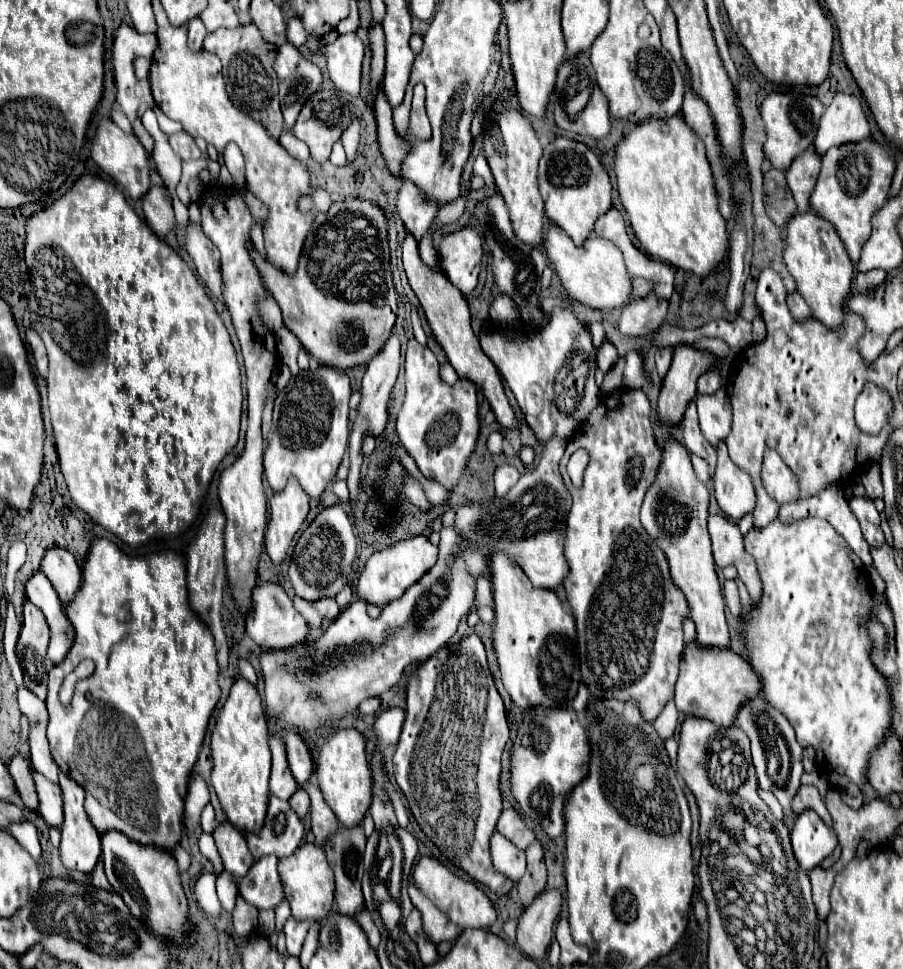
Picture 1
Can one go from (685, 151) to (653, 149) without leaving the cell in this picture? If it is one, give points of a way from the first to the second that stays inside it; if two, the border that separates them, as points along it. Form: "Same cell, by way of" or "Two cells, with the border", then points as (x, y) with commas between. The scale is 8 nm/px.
Same cell, by way of (669, 151)

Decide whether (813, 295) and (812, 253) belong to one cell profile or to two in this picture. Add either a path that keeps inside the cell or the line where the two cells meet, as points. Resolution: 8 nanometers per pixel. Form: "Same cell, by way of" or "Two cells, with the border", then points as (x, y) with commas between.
Same cell, by way of (811, 274)

